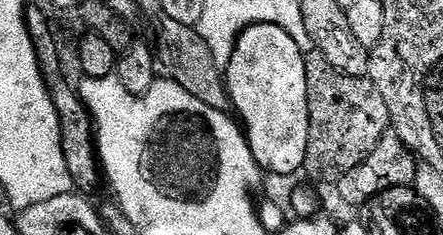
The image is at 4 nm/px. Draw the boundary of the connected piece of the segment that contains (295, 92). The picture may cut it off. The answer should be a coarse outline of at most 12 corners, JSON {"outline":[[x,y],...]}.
{"outline":[[257,23],[224,65],[229,102],[263,172],[301,172],[305,54]]}

